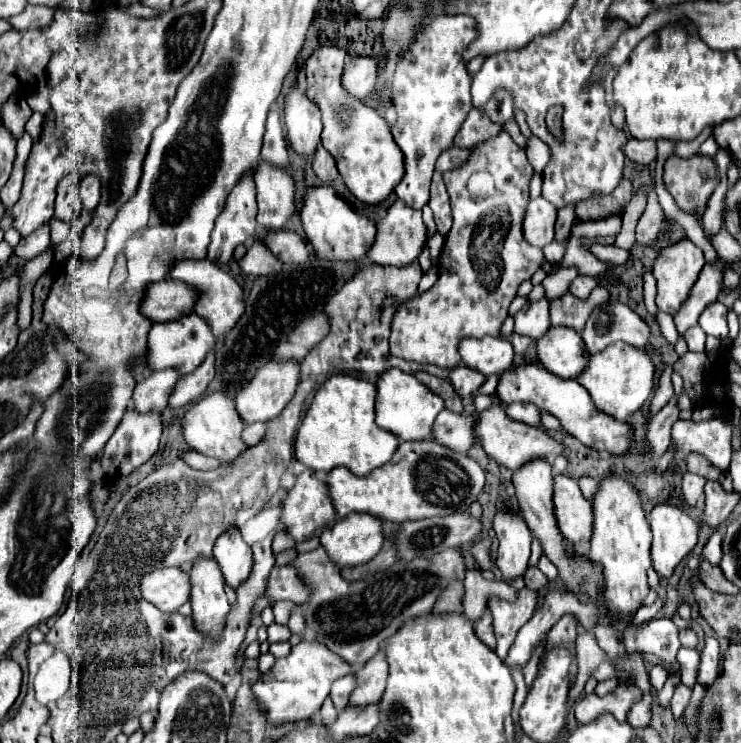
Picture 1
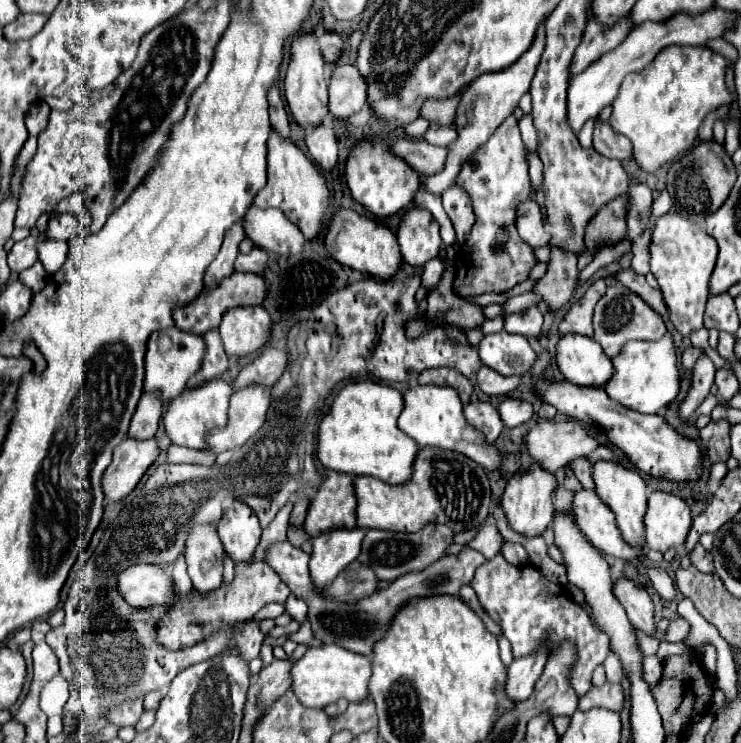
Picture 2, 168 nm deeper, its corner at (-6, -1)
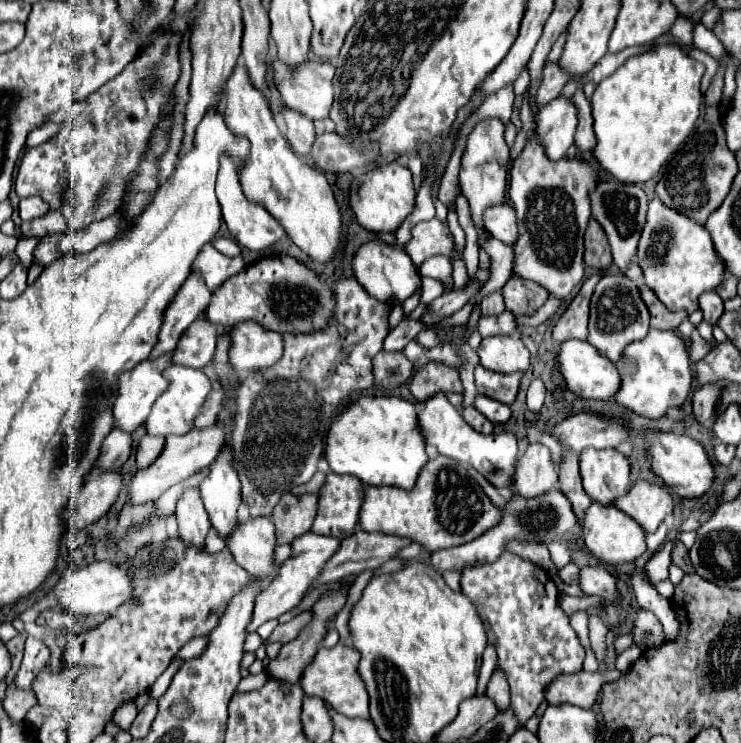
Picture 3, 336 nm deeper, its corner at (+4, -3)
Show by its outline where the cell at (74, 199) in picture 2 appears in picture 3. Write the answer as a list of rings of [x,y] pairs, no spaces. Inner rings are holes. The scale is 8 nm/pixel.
[[[48,211],[46,215],[22,223],[24,237],[42,237],[46,233],[64,233],[66,231],[66,219],[62,211]]]

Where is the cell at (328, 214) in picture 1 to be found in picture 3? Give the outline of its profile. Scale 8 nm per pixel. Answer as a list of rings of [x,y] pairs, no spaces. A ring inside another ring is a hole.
[[[380,239],[368,241],[356,251],[356,255],[352,259],[352,271],[354,271],[354,277],[358,279],[358,283],[372,297],[378,297],[378,301],[386,301],[390,305],[404,303],[420,287],[420,275],[416,273],[410,257],[402,249],[390,247]]]

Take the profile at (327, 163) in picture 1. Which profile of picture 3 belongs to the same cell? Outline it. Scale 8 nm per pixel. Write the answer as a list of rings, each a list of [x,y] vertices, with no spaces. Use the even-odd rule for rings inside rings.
[[[282,109],[282,117],[286,121],[286,139],[290,141],[292,149],[298,155],[310,155],[316,141],[314,123],[294,109]]]

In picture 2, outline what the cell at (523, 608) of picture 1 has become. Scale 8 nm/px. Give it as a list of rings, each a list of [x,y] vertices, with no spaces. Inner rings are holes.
[[[496,555],[494,559],[480,565],[470,585],[476,591],[478,601],[488,617],[492,617],[502,627],[504,637],[510,641],[516,659],[528,657],[542,647],[552,653],[564,641],[570,641],[576,647],[578,659],[570,669],[568,683],[576,691],[576,695],[584,695],[584,691],[592,687],[592,673],[600,663],[604,663],[610,639],[604,631],[600,631],[600,627],[592,621],[586,609],[568,599],[566,587],[548,581],[538,567],[516,567],[508,563],[502,555]]]

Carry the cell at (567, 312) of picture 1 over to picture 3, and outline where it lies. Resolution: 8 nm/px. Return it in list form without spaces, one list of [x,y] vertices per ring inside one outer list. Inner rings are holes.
[[[594,273],[590,275],[580,293],[572,299],[572,303],[568,305],[568,309],[560,315],[560,319],[554,325],[554,343],[560,345],[568,339],[586,339],[588,337],[588,305],[590,305],[590,295],[596,287],[596,283],[600,281],[600,275]]]

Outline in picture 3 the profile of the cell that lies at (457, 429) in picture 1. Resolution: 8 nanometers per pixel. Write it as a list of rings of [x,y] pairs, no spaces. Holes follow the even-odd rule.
[[[466,407],[466,409],[462,409],[462,417],[464,417],[464,421],[470,425],[470,427],[474,427],[478,433],[482,433],[482,435],[490,435],[492,431],[494,431],[494,425],[478,411],[478,409],[474,409],[474,407]]]

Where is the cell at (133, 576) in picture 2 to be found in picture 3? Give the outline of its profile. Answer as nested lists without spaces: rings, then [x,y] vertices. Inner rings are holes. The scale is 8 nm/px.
[[[92,561],[84,567],[72,567],[64,573],[64,577],[54,587],[58,603],[66,607],[72,615],[76,615],[77,626],[92,627],[105,620],[107,616],[116,613],[118,607],[132,599],[132,581],[130,571],[122,565],[110,561]]]

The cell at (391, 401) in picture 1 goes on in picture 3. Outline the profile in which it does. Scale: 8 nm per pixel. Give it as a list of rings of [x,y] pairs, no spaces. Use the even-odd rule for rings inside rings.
[[[436,393],[434,397],[426,399],[422,403],[422,411],[418,413],[418,427],[420,433],[426,441],[426,445],[434,445],[440,455],[452,457],[456,461],[472,465],[480,475],[484,475],[494,487],[502,489],[510,485],[514,467],[516,467],[516,437],[512,433],[492,433],[492,435],[482,435],[474,431],[460,415],[460,411],[448,401],[446,393]]]

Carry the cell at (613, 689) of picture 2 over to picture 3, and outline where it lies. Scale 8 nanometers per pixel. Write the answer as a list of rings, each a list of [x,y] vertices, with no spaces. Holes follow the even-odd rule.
[[[616,669],[596,673],[574,673],[574,675],[560,675],[546,691],[546,701],[550,705],[570,703],[576,707],[592,707],[598,701],[598,693],[602,685],[612,682],[625,675]]]

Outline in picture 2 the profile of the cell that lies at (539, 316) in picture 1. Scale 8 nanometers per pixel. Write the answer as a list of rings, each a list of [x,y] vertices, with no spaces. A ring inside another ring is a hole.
[[[528,307],[520,313],[504,317],[504,331],[518,333],[524,337],[536,337],[542,329],[542,311],[538,307]]]

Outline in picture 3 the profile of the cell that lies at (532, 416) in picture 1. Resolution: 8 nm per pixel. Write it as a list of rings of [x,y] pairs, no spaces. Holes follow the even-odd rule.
[[[478,395],[474,407],[476,407],[482,415],[486,415],[494,425],[502,425],[502,423],[506,423],[506,421],[512,417],[510,405],[502,405],[500,401],[494,401],[494,399],[490,399],[490,397]]]

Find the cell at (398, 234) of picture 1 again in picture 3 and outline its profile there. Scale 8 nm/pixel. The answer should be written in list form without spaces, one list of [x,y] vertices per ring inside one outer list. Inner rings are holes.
[[[434,217],[430,221],[414,225],[412,239],[404,247],[404,251],[412,259],[414,267],[420,267],[422,261],[426,261],[428,257],[432,257],[436,253],[442,253],[442,255],[448,257],[450,251],[452,251],[452,243],[454,243],[454,239],[452,239],[448,227],[442,225]]]

